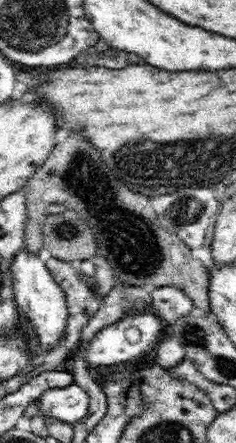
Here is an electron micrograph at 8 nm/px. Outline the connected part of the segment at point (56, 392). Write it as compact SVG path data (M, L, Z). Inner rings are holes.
M70 383L66 387L54 387L44 391L39 397L38 411L44 417L73 424L86 415L88 405L88 393L79 385Z

